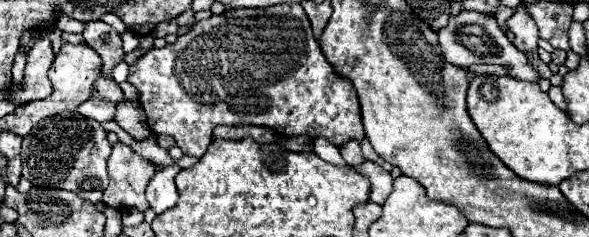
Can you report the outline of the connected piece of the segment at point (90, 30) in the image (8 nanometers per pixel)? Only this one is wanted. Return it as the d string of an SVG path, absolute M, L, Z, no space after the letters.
M92 21L92 23L86 23L86 29L82 31L82 37L102 57L102 61L104 61L102 75L106 79L112 79L112 69L120 61L124 61L124 49L122 49L120 35L110 25L106 25L104 21Z

